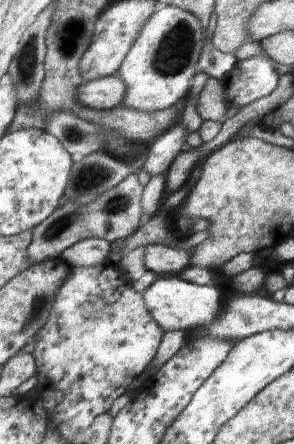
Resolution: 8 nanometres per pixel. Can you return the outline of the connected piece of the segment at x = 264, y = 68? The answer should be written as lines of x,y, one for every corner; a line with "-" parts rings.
269,53
240,60
231,73
221,79
224,103
241,107
270,95
278,87
276,61

